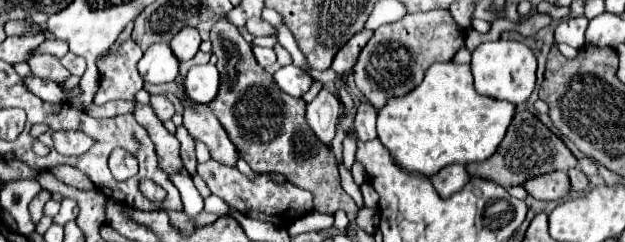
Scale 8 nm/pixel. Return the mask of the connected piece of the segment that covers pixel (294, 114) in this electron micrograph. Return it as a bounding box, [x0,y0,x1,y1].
[210,17,358,225]

